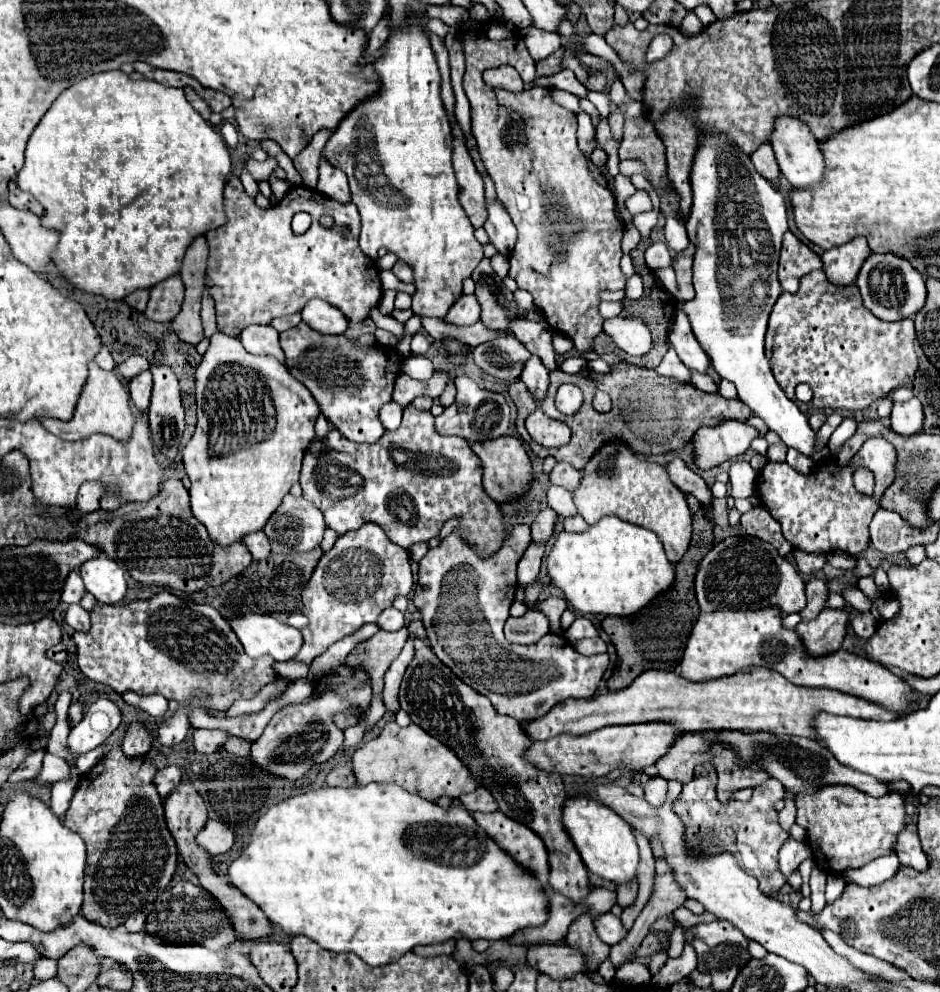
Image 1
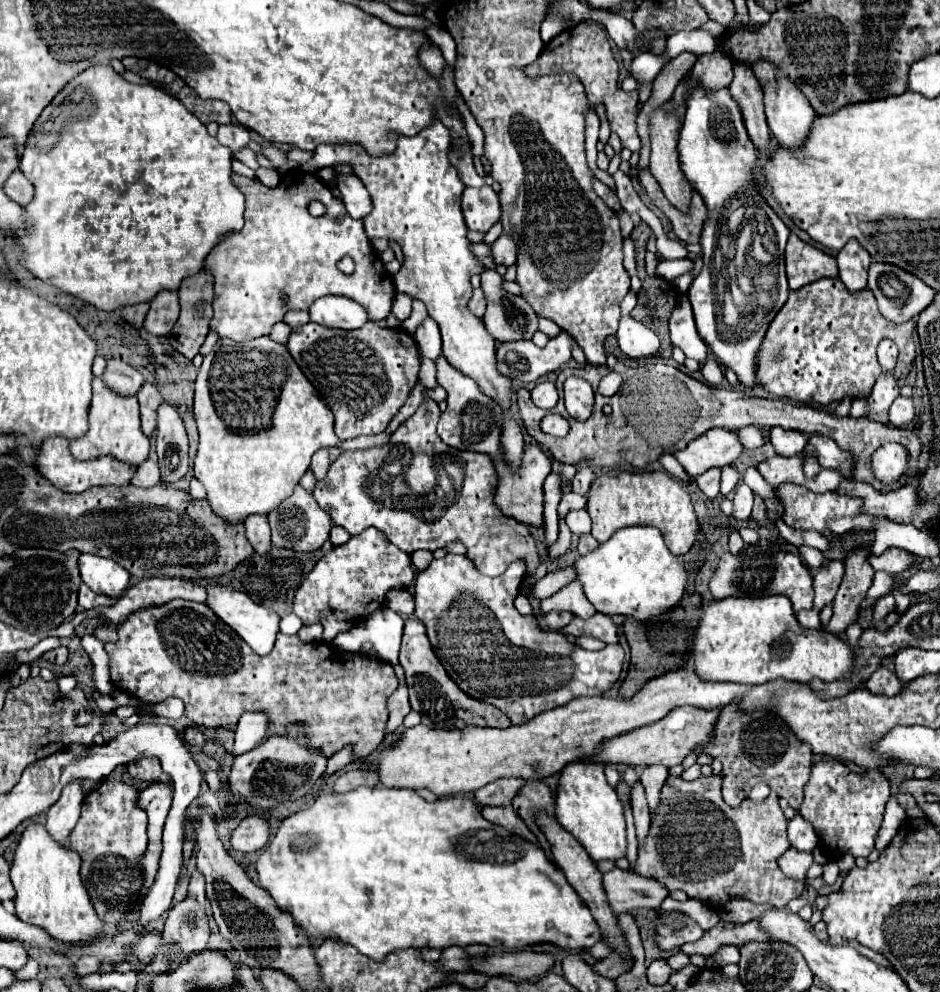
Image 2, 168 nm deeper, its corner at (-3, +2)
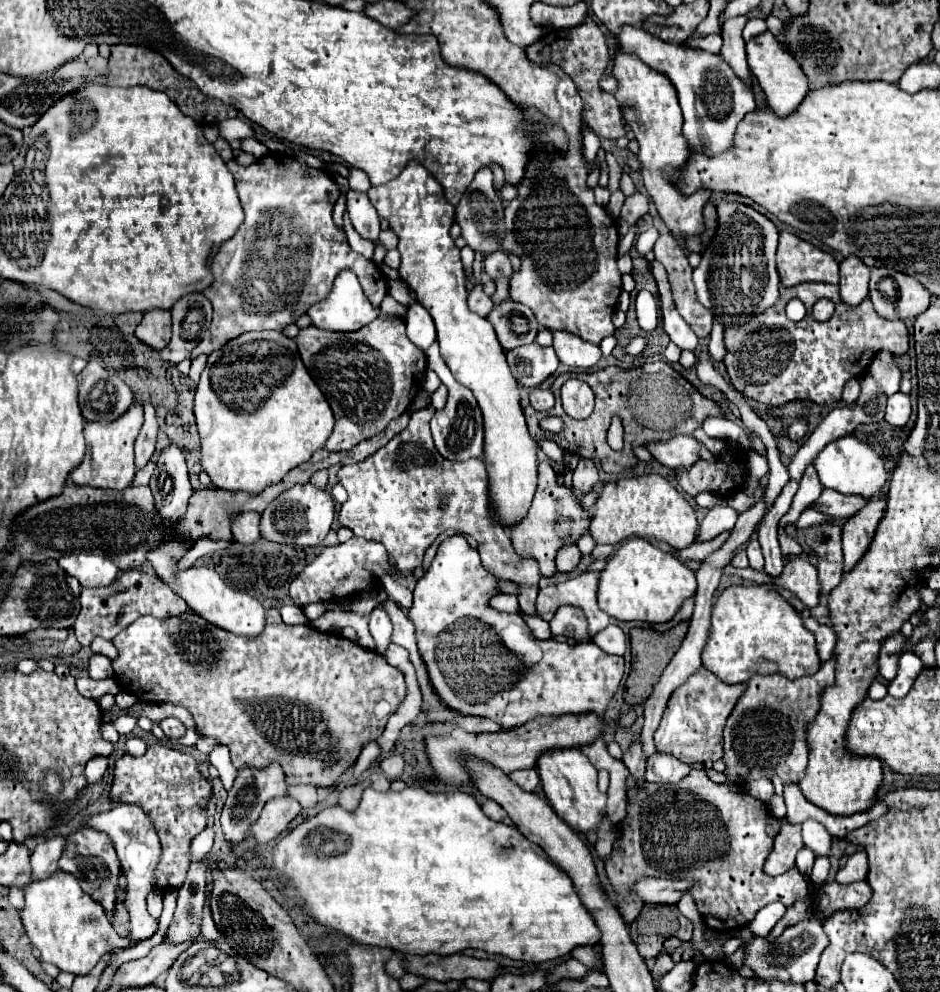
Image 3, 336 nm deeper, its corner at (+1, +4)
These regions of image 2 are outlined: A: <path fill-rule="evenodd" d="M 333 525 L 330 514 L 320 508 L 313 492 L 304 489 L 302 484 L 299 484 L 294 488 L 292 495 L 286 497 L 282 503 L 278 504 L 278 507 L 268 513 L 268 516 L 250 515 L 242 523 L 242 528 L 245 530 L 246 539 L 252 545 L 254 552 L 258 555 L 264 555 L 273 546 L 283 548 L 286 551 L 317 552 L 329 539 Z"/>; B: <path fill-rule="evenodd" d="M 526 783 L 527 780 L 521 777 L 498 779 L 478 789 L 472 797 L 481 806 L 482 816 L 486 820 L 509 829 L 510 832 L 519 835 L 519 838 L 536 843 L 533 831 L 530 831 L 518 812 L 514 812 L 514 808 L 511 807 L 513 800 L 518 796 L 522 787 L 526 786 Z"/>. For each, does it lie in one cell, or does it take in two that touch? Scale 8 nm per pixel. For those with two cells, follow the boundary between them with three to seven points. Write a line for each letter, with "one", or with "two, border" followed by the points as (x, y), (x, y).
A: two, border (267, 516), (270, 527), (270, 541), (273, 545)
B: two, border (510, 805), (484, 805), (481, 807)

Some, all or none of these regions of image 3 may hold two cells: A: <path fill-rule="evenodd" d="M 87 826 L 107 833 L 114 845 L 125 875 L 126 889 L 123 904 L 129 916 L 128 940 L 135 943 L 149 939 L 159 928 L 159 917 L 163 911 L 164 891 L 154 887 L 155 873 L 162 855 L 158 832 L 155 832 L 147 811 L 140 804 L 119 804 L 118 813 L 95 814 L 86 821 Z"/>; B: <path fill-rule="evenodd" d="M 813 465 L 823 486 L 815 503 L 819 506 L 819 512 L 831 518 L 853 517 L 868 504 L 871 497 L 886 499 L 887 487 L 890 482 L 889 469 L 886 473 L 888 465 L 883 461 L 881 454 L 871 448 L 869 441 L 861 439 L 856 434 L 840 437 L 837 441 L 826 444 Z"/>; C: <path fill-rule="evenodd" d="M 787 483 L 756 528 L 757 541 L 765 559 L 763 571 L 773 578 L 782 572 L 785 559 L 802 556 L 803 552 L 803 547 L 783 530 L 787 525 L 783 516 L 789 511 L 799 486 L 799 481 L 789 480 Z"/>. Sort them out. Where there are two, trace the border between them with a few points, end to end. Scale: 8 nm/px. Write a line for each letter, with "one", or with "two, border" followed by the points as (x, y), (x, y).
A: two, border (153, 886), (146, 895), (146, 909), (158, 920)
B: two, border (823, 488), (833, 488), (849, 494), (867, 495), (870, 498)
C: two, border (782, 517), (778, 522), (777, 539), (784, 559)

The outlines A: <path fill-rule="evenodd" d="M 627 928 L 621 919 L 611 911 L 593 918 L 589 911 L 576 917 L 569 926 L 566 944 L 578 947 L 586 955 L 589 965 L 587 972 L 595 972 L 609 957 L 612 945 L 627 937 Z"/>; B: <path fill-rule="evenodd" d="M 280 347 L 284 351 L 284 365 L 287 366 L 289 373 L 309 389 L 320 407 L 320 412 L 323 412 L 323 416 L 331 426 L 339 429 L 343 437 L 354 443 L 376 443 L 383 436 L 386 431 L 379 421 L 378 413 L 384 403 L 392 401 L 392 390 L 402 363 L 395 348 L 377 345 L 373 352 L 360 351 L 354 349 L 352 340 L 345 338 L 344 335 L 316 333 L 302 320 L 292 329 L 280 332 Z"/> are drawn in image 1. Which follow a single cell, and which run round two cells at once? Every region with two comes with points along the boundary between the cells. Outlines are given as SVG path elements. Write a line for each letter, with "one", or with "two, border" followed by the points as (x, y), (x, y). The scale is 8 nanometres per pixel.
A: two, border (594, 918), (593, 922), (596, 932), (610, 946)
B: one

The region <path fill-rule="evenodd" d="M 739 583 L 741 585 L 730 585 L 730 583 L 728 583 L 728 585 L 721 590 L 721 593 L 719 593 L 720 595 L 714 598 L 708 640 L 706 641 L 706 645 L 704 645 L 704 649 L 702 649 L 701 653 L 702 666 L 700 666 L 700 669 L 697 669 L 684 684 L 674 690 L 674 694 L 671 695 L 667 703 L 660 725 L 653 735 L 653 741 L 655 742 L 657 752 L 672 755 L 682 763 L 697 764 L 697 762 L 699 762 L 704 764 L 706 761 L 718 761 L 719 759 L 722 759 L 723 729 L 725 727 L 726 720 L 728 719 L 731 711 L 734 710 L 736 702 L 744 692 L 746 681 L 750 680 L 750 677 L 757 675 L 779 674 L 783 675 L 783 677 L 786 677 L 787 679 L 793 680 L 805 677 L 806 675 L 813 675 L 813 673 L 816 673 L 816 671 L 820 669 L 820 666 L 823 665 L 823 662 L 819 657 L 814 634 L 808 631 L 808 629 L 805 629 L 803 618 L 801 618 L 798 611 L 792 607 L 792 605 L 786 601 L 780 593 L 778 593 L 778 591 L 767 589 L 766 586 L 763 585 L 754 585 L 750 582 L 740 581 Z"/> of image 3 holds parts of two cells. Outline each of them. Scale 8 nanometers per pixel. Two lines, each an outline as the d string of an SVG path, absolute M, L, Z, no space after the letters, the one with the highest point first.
M740 581L739 583L741 585L730 585L730 583L728 583L728 585L721 590L721 593L719 593L720 595L714 598L708 640L706 641L706 645L704 645L704 649L702 649L701 653L702 666L709 669L711 673L716 674L722 681L725 681L725 683L728 684L746 684L746 681L750 680L750 677L757 675L779 674L783 675L783 677L786 677L787 679L793 680L816 673L816 671L820 669L820 666L823 665L823 662L819 657L816 638L812 632L805 629L803 618L801 618L798 611L776 590L767 589L766 586L754 585L750 582Z
M700 666L680 687L674 690L653 741L659 753L667 753L682 763L697 764L718 761L723 756L723 729L745 684L728 684L709 669Z

